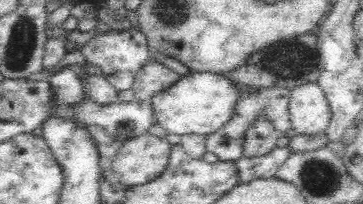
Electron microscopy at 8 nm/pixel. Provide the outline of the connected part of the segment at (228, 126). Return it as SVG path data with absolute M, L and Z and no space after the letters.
M245 85L237 90L235 103L231 109L231 115L226 123L214 133L205 136L206 150L215 154L220 161L239 160L242 157L242 142L247 129L256 121L263 118L272 124L272 127L282 135L292 129L293 123L290 118L289 104L291 92L281 86L255 87Z

